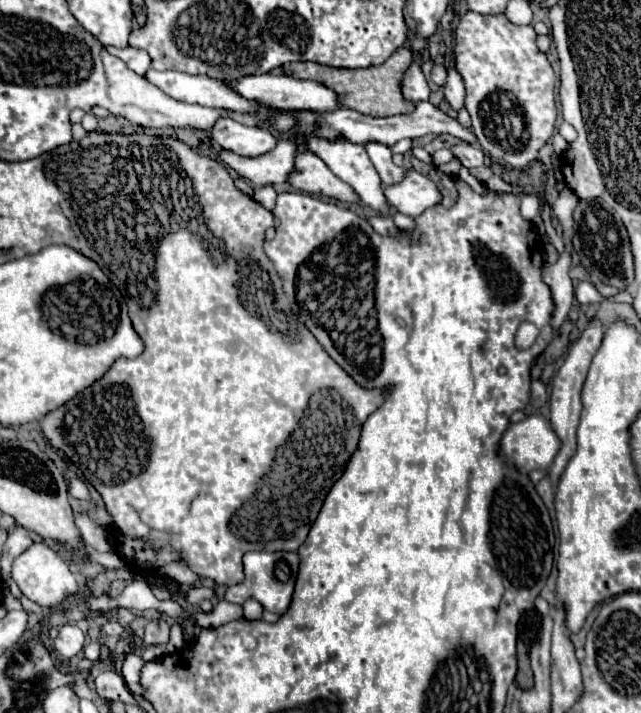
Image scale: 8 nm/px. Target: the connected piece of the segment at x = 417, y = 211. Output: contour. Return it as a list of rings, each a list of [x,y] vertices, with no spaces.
[[[409,169],[401,183],[385,185],[385,197],[399,213],[409,217],[419,217],[425,209],[439,205],[443,199],[437,185],[415,169]]]

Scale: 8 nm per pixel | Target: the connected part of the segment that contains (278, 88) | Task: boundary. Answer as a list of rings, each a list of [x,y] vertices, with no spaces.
[[[251,75],[251,77],[239,77],[235,81],[225,79],[223,81],[229,89],[235,89],[241,97],[247,97],[249,101],[259,101],[267,107],[279,107],[279,109],[311,109],[311,111],[335,111],[339,107],[339,99],[335,91],[329,87],[317,83],[317,81],[301,81],[293,79],[289,75]]]

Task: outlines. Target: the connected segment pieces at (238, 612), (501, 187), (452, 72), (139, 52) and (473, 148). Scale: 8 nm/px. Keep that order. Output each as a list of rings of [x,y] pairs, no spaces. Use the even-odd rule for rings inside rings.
[[[219,601],[213,607],[211,613],[197,613],[197,615],[193,615],[197,625],[205,627],[205,629],[213,629],[213,627],[225,625],[225,623],[241,619],[241,617],[243,617],[243,607],[235,605],[235,603],[229,603],[229,601]]]
[[[491,175],[491,179],[485,183],[487,185],[487,189],[491,189],[491,191],[497,191],[497,193],[523,193],[523,189],[521,187],[511,187],[509,183],[505,183],[501,177],[497,177],[497,175]]]
[[[455,67],[449,69],[449,79],[447,79],[447,85],[445,85],[445,99],[447,99],[447,103],[449,103],[455,111],[461,111],[461,109],[463,109],[465,87],[463,87],[463,79],[461,79],[461,75],[457,73]]]
[[[127,45],[123,49],[117,49],[117,47],[113,46],[107,46],[105,48],[111,55],[119,57],[121,61],[125,61],[127,67],[133,69],[137,75],[145,75],[145,71],[151,65],[151,59],[149,59],[149,55],[147,55],[145,49],[137,49],[137,47],[131,47],[131,45]]]
[[[457,145],[453,147],[453,155],[459,157],[467,169],[481,167],[485,161],[485,153],[481,151],[479,145]]]

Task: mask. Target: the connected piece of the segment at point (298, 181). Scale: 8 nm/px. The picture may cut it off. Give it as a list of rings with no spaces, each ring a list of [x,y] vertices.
[[[301,151],[297,155],[295,163],[295,173],[289,175],[289,183],[305,193],[311,195],[323,195],[331,197],[343,203],[359,203],[359,195],[345,183],[341,181],[321,157],[317,157],[311,151]]]

